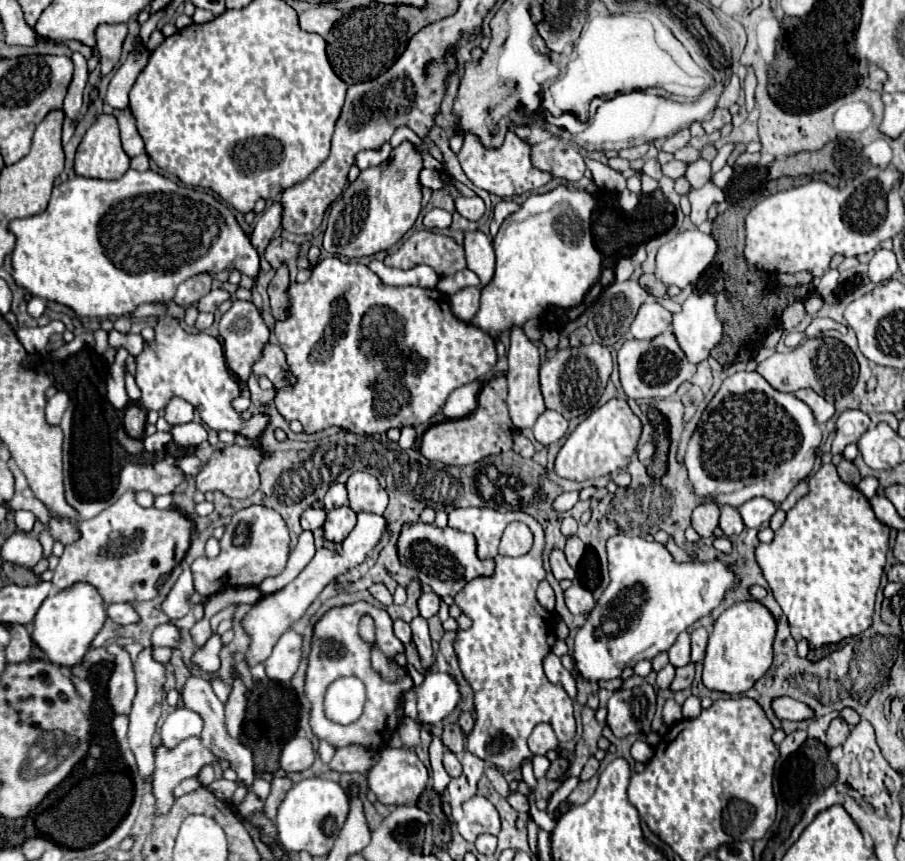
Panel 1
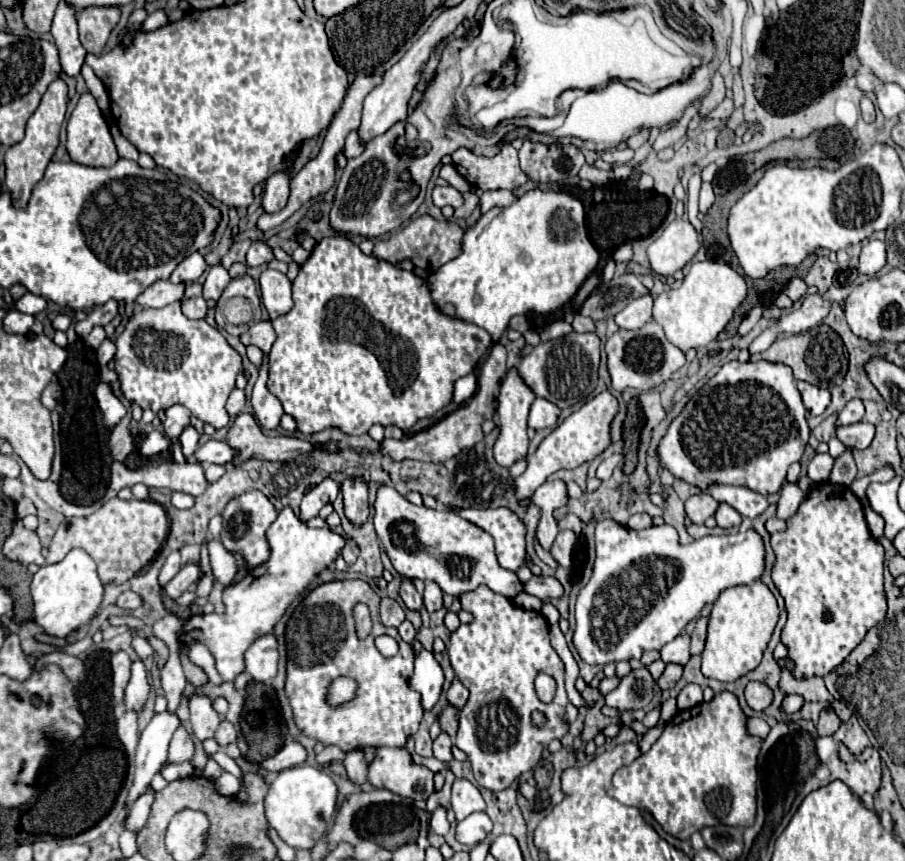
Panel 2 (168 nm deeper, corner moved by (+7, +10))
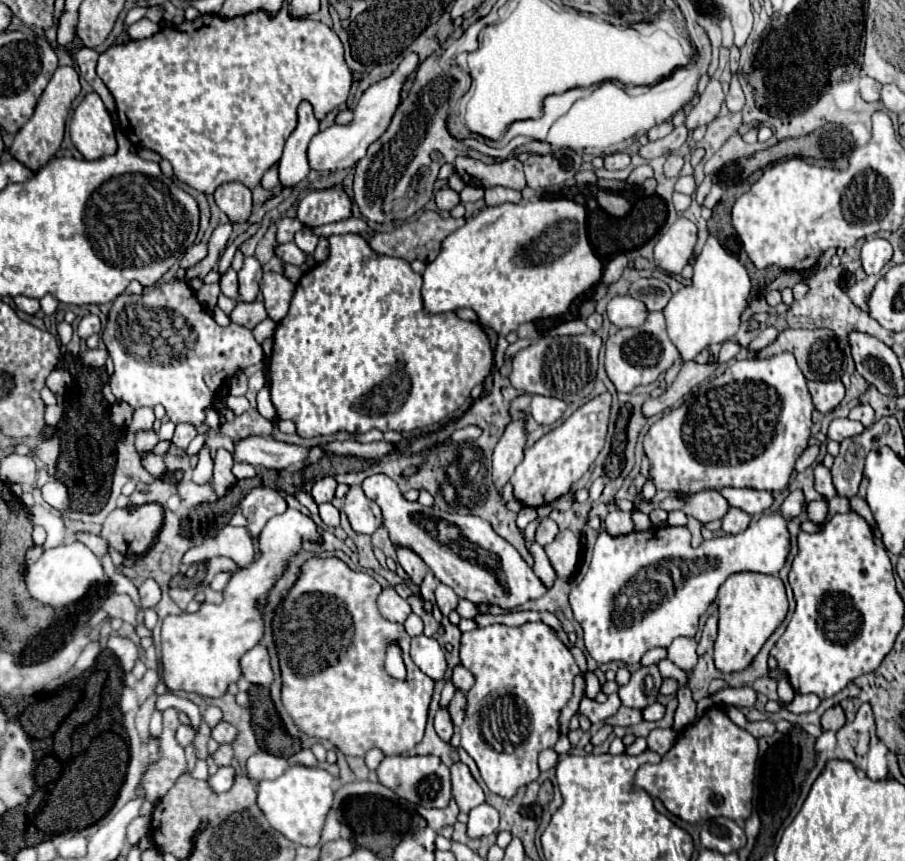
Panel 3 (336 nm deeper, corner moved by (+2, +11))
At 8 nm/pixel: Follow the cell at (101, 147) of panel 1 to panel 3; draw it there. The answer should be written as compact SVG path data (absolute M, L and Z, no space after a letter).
M87 93L71 117L71 141L85 159L101 159L117 151L111 117L97 93Z

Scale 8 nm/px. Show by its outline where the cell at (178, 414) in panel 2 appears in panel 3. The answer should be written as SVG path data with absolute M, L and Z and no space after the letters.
M179 423L175 427L175 435L173 435L171 443L181 447L181 449L187 449L187 445L195 439L195 435L197 435L197 429L193 423Z

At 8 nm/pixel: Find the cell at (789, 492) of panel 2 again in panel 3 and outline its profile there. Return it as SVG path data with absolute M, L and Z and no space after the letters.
M823 499L807 501L807 505L805 505L805 513L807 513L809 521L813 521L813 523L823 523L827 517L827 511L829 511L829 505Z

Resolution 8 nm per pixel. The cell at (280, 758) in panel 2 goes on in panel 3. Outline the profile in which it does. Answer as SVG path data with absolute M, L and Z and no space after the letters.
M259 753L259 755L249 757L247 775L255 781L277 779L279 775L285 773L287 767L289 767L289 761L285 757L277 757L277 755L271 755L271 753Z

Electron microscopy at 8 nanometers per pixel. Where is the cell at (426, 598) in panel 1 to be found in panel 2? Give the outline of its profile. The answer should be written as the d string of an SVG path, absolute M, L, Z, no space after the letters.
M426 582L426 590L424 590L424 606L428 612L436 612L442 608L442 596L444 592L440 590L438 584L434 582Z

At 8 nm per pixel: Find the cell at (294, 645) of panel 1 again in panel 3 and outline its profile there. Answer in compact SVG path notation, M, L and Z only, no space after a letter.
M255 645L251 651L247 651L241 657L241 669L243 677L255 685L269 687L273 683L273 671L271 671L271 659L265 645Z

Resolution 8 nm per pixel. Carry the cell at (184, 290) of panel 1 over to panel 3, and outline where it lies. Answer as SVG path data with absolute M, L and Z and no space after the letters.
M197 243L197 245L189 247L187 253L183 255L183 259L181 259L181 267L183 267L183 269L189 269L189 267L197 265L199 261L203 261L205 257L207 257L207 245L205 245L205 243Z

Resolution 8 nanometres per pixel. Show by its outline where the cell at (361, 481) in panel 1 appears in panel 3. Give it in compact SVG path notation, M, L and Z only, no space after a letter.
M353 485L345 497L345 515L357 533L371 535L381 525L381 509L363 493L359 485Z

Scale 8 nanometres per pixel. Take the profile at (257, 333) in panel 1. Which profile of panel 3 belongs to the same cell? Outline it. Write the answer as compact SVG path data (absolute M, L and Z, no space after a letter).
M245 257L245 265L239 271L239 297L237 297L237 303L253 303L257 299L261 277L263 277L261 263L255 257Z

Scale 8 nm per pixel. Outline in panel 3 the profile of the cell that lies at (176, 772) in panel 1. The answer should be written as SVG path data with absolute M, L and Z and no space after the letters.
M181 725L179 729L177 729L177 743L181 745L181 747L187 747L187 745L191 745L193 743L193 737L195 737L195 731L191 729L191 727L187 727L187 725Z

